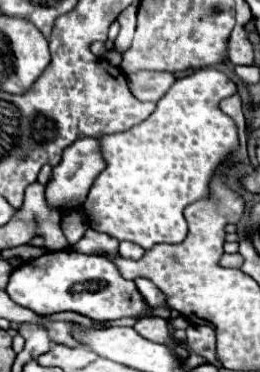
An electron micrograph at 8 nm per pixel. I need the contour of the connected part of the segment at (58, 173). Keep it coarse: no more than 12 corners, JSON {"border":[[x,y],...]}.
{"border":[[77,140],[53,168],[47,200],[83,204],[105,158],[99,140]]}

